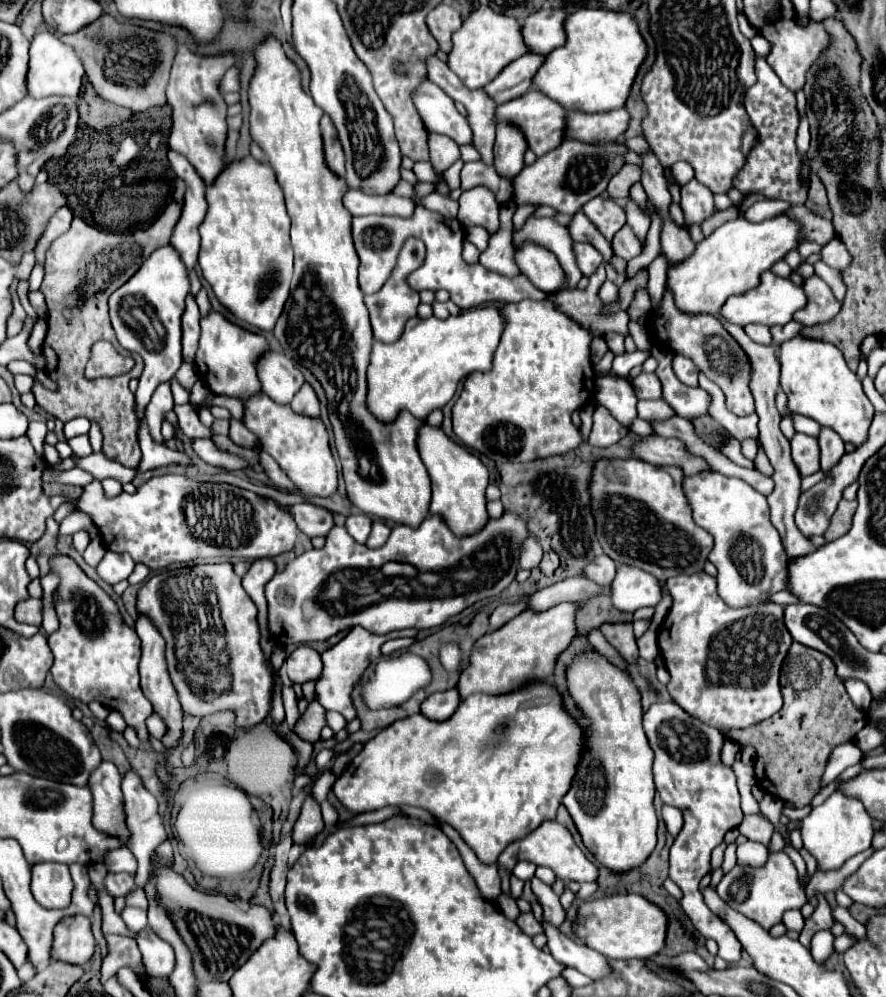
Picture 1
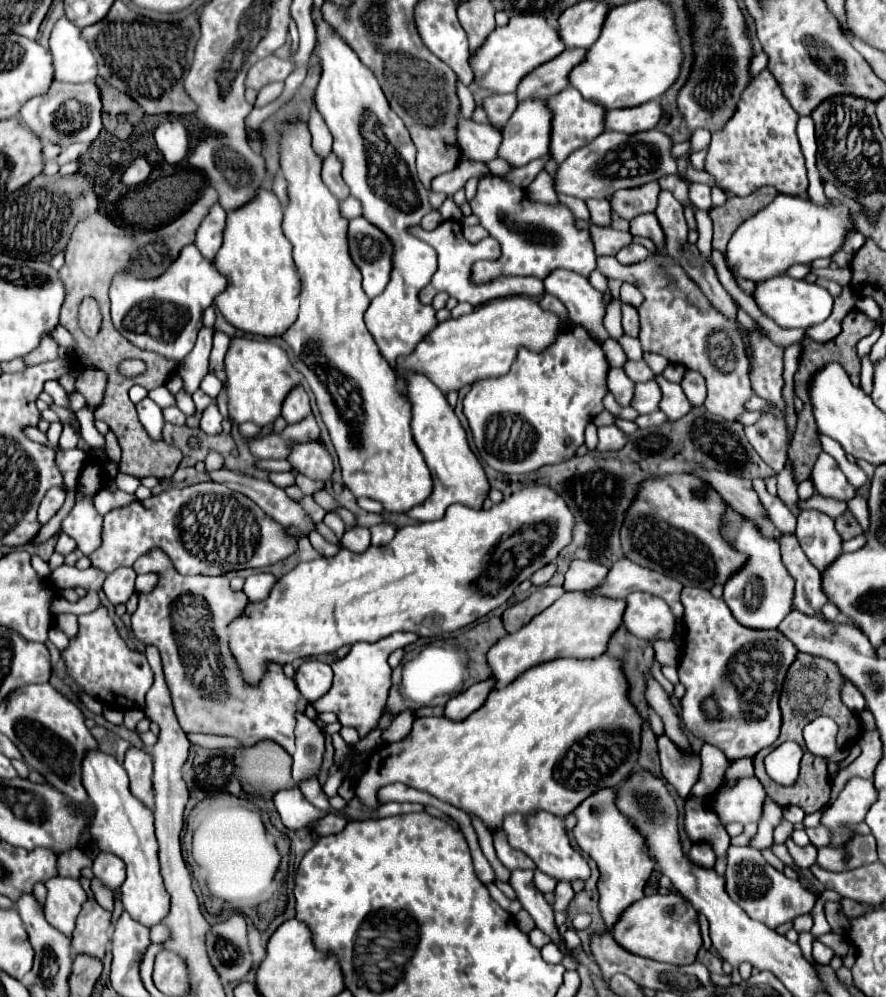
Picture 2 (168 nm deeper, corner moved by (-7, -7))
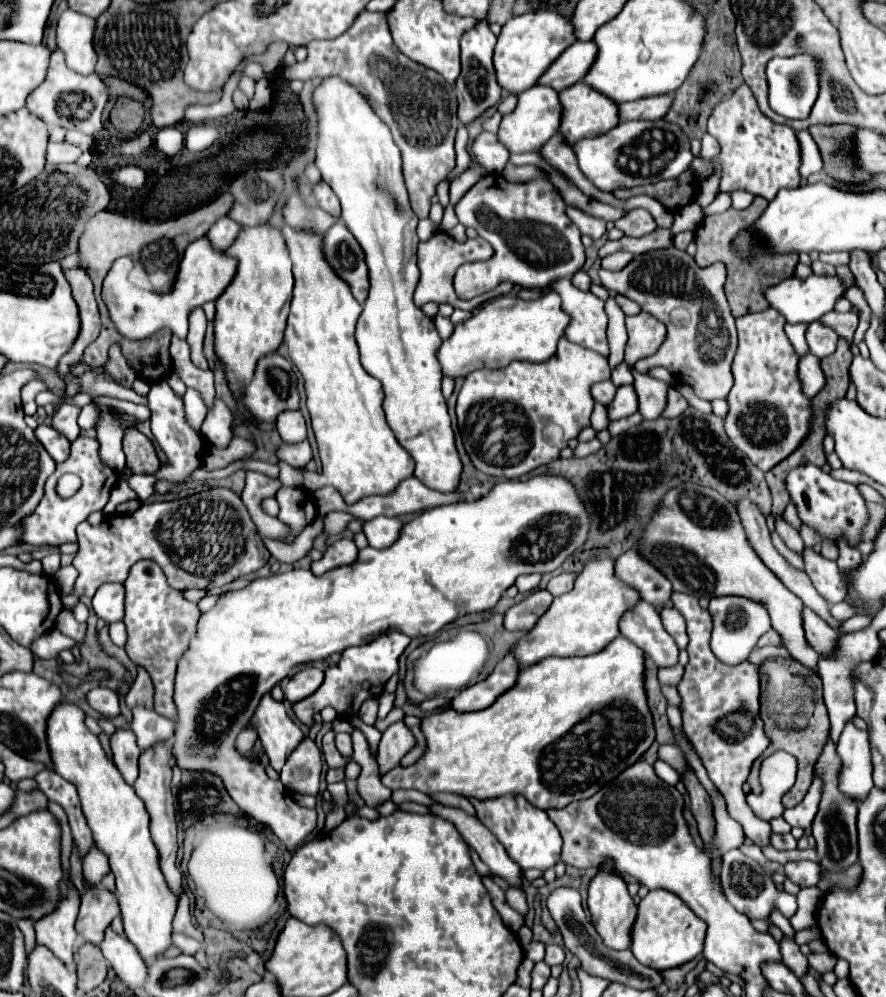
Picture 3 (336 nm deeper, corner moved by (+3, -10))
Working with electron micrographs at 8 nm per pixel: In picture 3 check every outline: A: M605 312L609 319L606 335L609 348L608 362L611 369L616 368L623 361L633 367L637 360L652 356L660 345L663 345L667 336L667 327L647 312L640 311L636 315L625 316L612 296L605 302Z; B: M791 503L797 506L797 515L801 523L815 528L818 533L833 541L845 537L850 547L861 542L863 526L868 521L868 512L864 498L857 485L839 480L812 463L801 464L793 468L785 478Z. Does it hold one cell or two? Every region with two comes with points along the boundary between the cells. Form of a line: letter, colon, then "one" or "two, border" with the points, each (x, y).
A: two, border (626, 316), (624, 326), (627, 340), (624, 348), (624, 360)
B: one

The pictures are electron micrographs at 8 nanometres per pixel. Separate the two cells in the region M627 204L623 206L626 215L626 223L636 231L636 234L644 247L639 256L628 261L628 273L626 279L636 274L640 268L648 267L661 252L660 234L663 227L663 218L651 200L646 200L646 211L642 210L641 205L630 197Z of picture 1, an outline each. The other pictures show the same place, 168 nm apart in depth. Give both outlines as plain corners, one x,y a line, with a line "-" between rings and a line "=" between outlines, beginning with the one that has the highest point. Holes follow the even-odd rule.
630,197
628,199
627,204
623,206
623,211
626,215
626,223
633,228
633,231
636,231
638,237
645,243
651,219
647,211
642,210
641,205
637,204
637,202
=
646,200
646,211
651,219
649,230
646,234
644,247
639,256
628,261
628,273
626,279
636,274
640,268
648,267
661,252
660,234
663,227
663,218
651,200

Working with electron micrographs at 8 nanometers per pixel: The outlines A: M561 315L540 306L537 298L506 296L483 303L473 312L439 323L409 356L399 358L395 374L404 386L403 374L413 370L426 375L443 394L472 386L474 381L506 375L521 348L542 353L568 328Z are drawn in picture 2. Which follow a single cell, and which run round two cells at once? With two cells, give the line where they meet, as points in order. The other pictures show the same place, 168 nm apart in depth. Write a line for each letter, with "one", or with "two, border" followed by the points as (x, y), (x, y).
A: one

